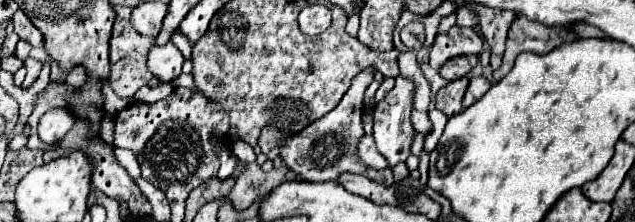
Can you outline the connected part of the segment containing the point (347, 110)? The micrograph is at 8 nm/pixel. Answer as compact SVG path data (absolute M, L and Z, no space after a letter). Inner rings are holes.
M374 67L364 69L362 73L358 73L350 85L350 89L346 91L346 95L342 97L342 101L338 103L336 109L332 109L328 115L320 117L318 121L310 123L308 127L304 127L300 133L290 135L290 133L280 133L274 125L264 127L264 133L260 133L258 139L258 147L262 149L262 153L268 155L268 151L272 147L280 147L280 157L286 163L286 167L290 171L294 171L300 179L304 181L314 181L314 149L322 149L320 151L320 175L322 177L338 177L340 173L348 171L348 173L360 173L366 175L382 185L392 185L392 171L384 169L384 171L374 171L370 167L366 167L358 157L356 157L356 145L360 141L360 137L364 135L362 129L362 99L364 99L364 91L366 87L374 81Z

